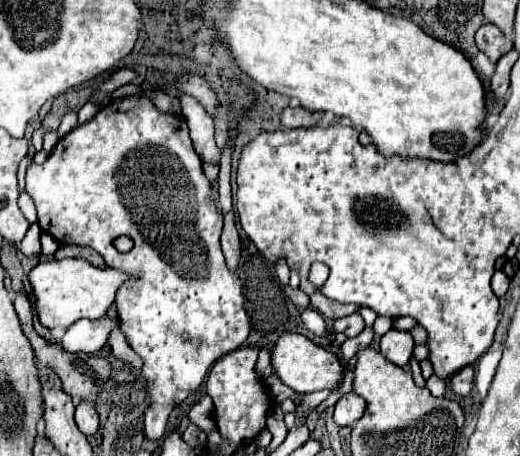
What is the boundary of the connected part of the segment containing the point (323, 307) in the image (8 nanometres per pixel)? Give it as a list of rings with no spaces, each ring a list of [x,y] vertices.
[[[314,292],[314,294],[310,296],[310,302],[312,302],[312,306],[314,306],[322,316],[326,316],[326,318],[330,318],[330,320],[338,320],[338,318],[344,318],[344,316],[354,314],[356,310],[360,310],[360,306],[356,306],[356,304],[338,304],[338,302],[332,302],[332,300],[324,298],[320,292]]]

